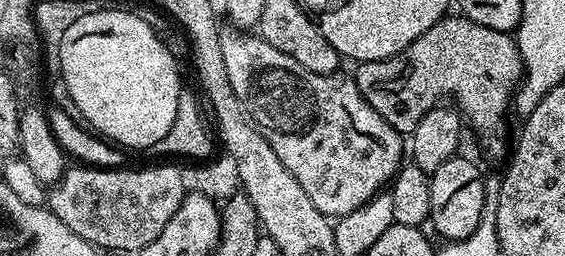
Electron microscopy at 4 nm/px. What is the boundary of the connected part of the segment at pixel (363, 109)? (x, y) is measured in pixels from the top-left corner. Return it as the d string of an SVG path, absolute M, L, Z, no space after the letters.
M245 30L230 31L221 32L227 82L231 84L231 90L235 90L257 132L263 134L271 150L275 150L279 162L291 170L299 186L307 190L307 198L315 202L318 210L327 217L340 218L359 210L380 193L397 175L397 169L403 163L403 136L365 101L357 89L356 79L349 77L348 80L342 74L315 74L307 70L307 66L299 66L299 62L283 54L283 50L275 50L275 46L271 46L271 42L264 40L260 34L250 34Z

